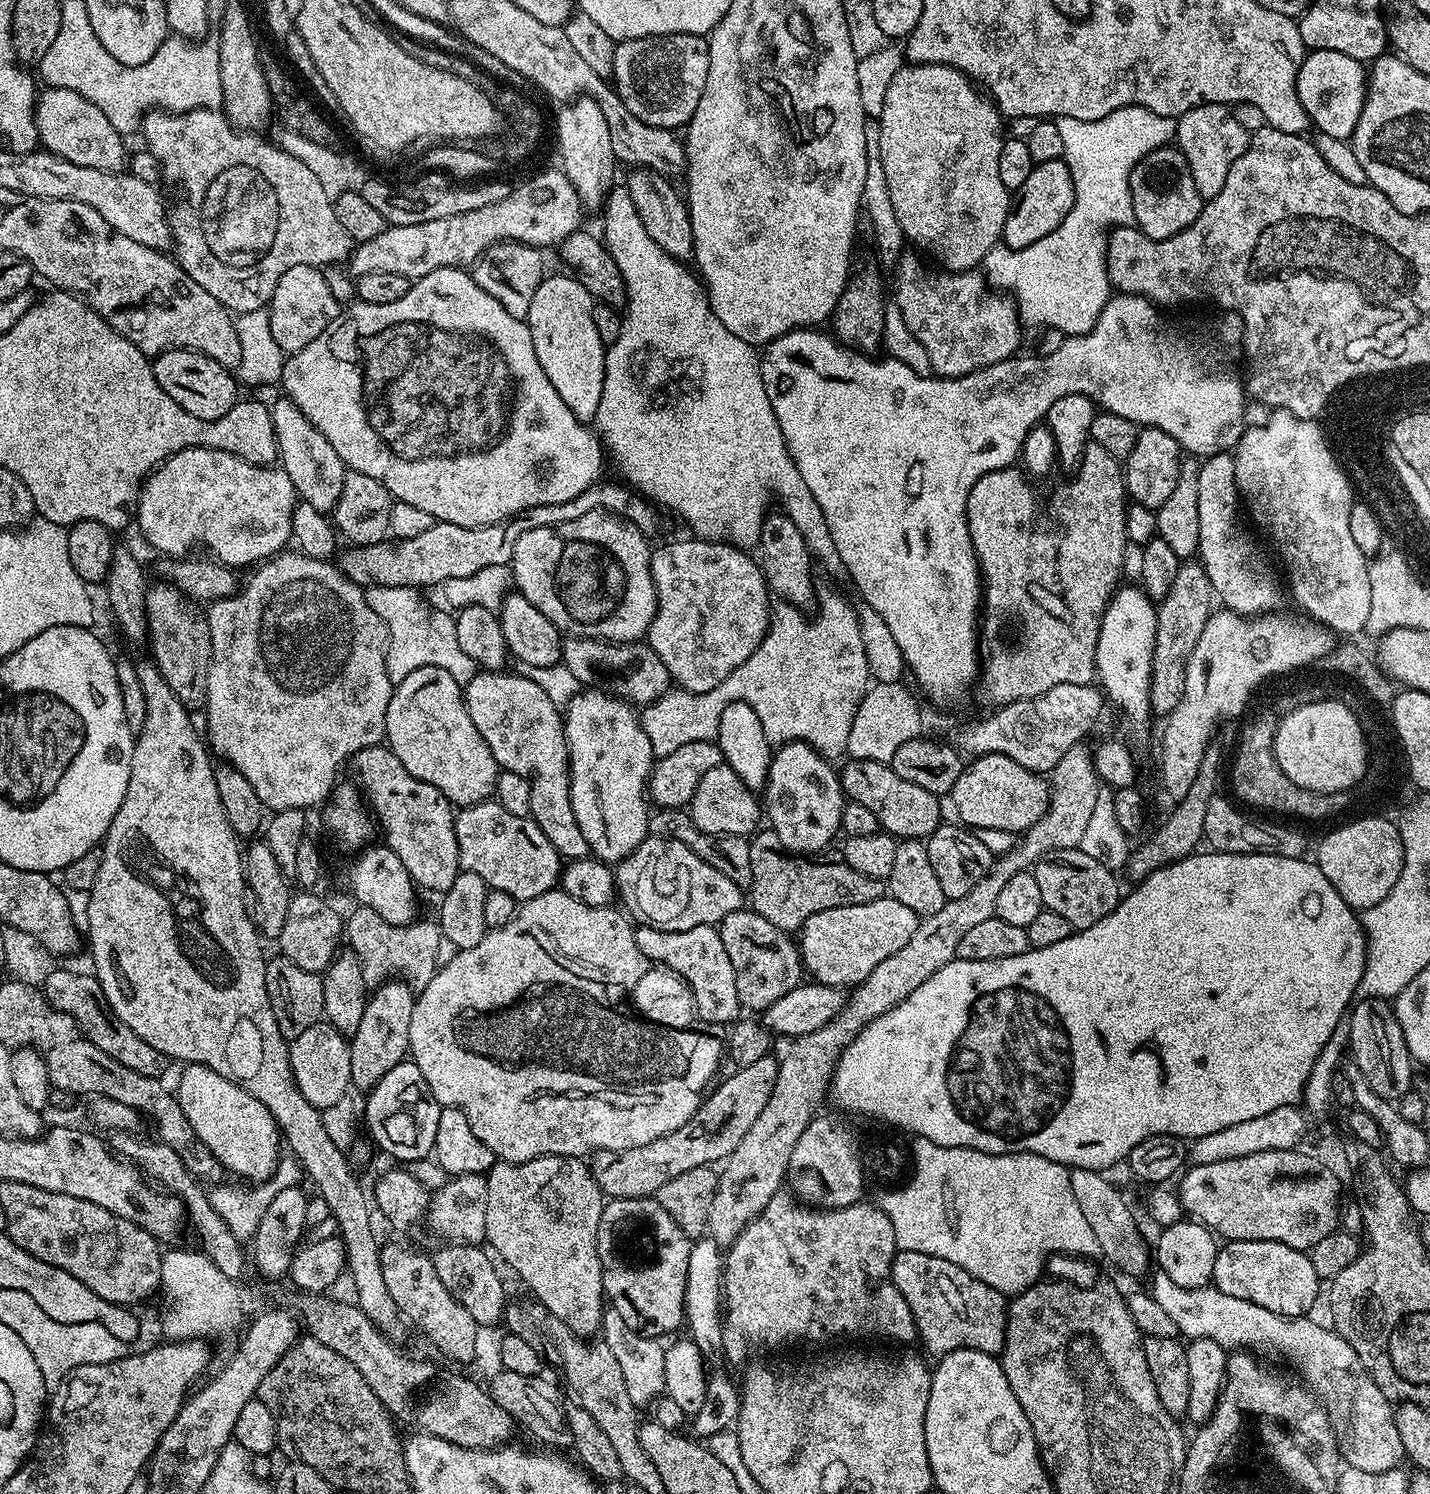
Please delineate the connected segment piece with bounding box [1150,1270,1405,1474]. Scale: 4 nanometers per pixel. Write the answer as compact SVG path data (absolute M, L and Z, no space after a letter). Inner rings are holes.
M1159 1270L1153 1271L1151 1276L1150 1291L1154 1302L1158 1302L1162 1311L1173 1320L1181 1337L1188 1340L1210 1338L1210 1342L1218 1342L1218 1346L1225 1350L1251 1350L1256 1354L1273 1352L1289 1360L1301 1376L1299 1379L1328 1412L1347 1467L1366 1470L1366 1474L1382 1474L1405 1459L1395 1425L1393 1401L1363 1368L1349 1342L1331 1327L1323 1328L1312 1318L1279 1316L1270 1310L1262 1310L1262 1306L1254 1306L1254 1302L1222 1294L1222 1290L1214 1286L1183 1288Z

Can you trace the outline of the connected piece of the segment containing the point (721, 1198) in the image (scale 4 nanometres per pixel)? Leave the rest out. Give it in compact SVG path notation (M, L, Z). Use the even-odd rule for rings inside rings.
M1083 743L1062 754L1058 766L1050 773L1050 791L1048 794L1048 809L1044 817L1027 832L1019 837L1018 843L1004 856L999 857L987 872L962 898L945 900L938 914L923 917L910 937L910 942L890 954L874 966L874 970L860 984L855 985L845 1006L833 1020L826 1022L822 1030L814 1030L814 1034L802 1034L787 1041L788 1049L779 1053L780 1069L772 1087L770 1098L754 1121L754 1126L746 1130L746 1138L734 1146L734 1150L723 1161L718 1175L720 1181L714 1194L714 1202L710 1202L710 1214L706 1229L707 1239L721 1246L731 1246L738 1234L746 1230L750 1221L762 1214L777 1192L781 1191L784 1175L789 1175L789 1164L794 1146L798 1138L810 1126L813 1117L817 1115L816 1107L820 1099L826 1096L832 1083L832 1074L836 1063L840 1061L844 1048L865 1026L874 1018L886 1014L894 1006L898 1006L930 974L938 974L942 966L956 959L958 942L966 935L970 926L979 926L986 918L996 915L998 893L1002 886L1014 878L1014 874L1029 871L1037 860L1041 860L1048 852L1080 848L1085 843L1092 826L1094 805L1102 791L1102 781L1096 772L1096 762L1091 751L1084 749Z

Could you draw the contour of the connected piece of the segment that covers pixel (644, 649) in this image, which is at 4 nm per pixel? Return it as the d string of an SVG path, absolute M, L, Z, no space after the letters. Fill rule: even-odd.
M568 636L562 644L562 662L582 686L607 692L628 701L633 706L647 706L670 690L672 676L662 666L662 660L644 642L613 644L606 640L591 640L585 636Z

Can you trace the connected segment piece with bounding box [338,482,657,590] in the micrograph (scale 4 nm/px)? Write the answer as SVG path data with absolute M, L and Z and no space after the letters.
M604 483L593 484L570 502L538 506L529 512L521 512L519 516L503 520L501 524L467 528L434 522L430 530L422 530L422 534L393 539L391 541L393 544L381 542L352 546L347 549L349 552L339 553L338 567L345 576L363 589L408 587L425 590L424 588L430 587L431 584L443 586L450 578L466 578L470 574L478 574L478 570L486 570L486 566L511 565L514 546L518 546L518 538L522 538L526 530L557 528L562 522L574 522L574 518L582 518L586 514L601 510L610 512L613 516L623 516L631 524L636 524L645 537L652 538L656 532L657 509L643 495L637 494L623 483L620 483L621 485Z

